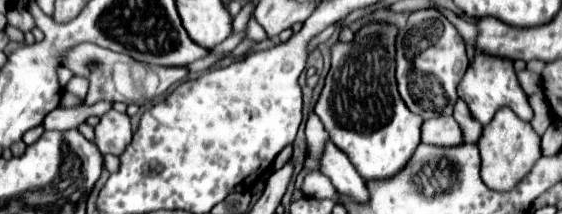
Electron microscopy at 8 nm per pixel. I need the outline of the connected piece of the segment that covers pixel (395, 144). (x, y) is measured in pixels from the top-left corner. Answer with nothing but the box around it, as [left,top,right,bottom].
[314,21,422,179]

